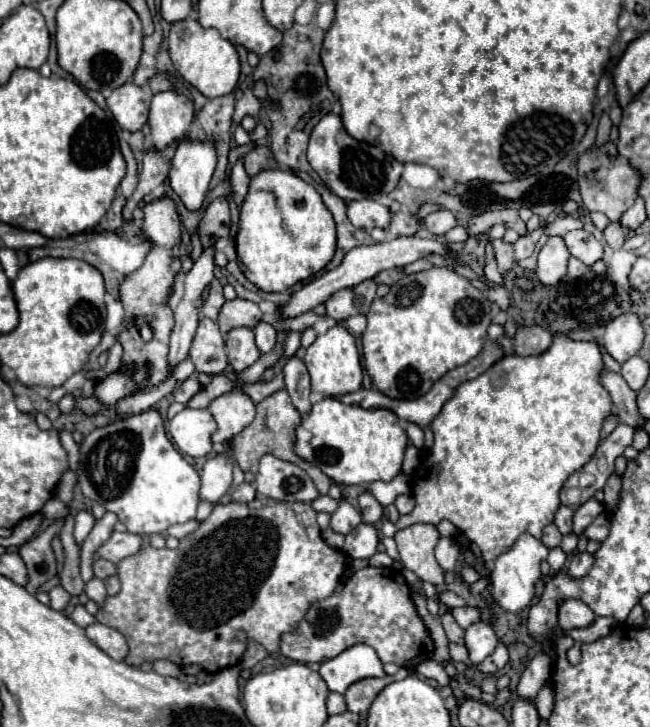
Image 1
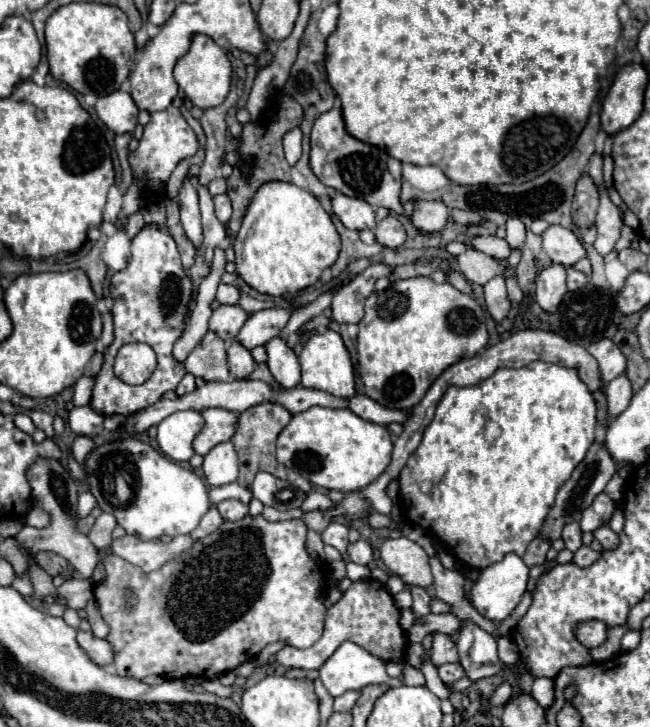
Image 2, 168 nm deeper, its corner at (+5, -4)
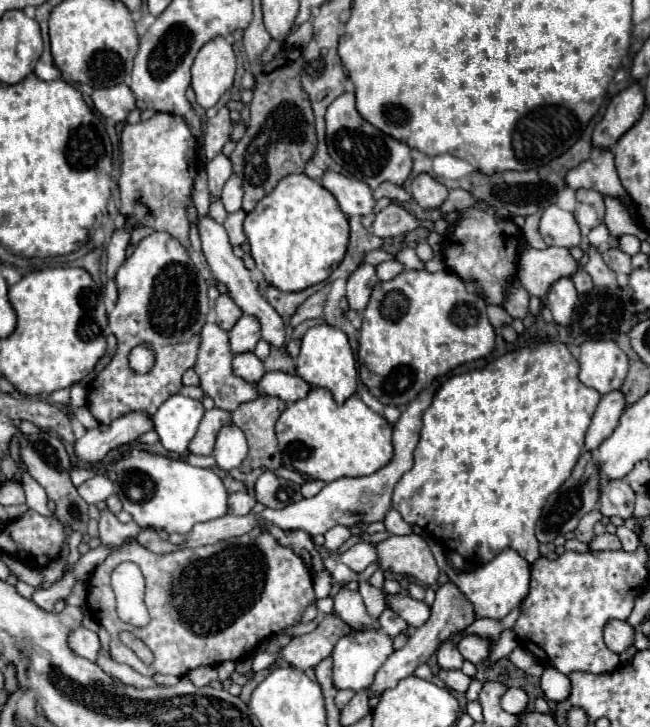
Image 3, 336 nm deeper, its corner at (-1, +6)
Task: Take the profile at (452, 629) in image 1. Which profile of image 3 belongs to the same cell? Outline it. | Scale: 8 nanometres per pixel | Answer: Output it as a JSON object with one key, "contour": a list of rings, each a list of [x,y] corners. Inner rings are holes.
{"contour":[[[452,642],[442,644],[442,646],[438,648],[438,652],[436,652],[436,658],[438,658],[438,666],[440,666],[442,670],[460,670],[462,664],[464,664],[462,654],[458,652],[456,644],[452,644]]]}

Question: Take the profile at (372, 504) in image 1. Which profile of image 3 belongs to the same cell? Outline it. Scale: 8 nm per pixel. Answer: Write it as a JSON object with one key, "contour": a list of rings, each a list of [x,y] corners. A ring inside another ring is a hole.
{"contour":[[[390,510],[390,512],[386,514],[384,524],[386,524],[386,530],[388,530],[390,534],[394,534],[394,536],[404,536],[404,534],[412,534],[412,532],[414,532],[412,526],[408,526],[406,522],[402,522],[402,516],[400,516],[396,510]]]}

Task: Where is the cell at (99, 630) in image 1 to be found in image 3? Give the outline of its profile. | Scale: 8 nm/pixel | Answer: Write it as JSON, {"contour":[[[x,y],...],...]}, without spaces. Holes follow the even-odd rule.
{"contour":[[[80,626],[68,634],[68,646],[74,654],[78,654],[90,662],[94,662],[98,652],[100,652],[98,634],[92,630],[86,630],[84,626]]]}

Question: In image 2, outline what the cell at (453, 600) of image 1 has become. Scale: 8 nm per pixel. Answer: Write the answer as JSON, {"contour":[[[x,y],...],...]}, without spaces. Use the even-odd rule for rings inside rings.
{"contour":[[[472,620],[464,622],[456,646],[460,654],[460,664],[470,680],[492,676],[504,668],[504,664],[498,660],[496,638],[476,626]]]}

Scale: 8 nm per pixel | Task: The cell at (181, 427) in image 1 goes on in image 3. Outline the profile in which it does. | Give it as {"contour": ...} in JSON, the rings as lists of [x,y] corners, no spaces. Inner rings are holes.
{"contour":[[[174,394],[158,408],[158,412],[152,416],[152,422],[162,446],[168,452],[184,454],[188,450],[190,440],[196,434],[202,416],[204,406],[200,400]]]}

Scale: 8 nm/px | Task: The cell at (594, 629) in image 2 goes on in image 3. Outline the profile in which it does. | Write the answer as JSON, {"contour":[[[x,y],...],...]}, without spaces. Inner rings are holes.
{"contour":[[[610,620],[604,628],[604,642],[612,652],[622,654],[634,644],[634,628],[622,620]]]}

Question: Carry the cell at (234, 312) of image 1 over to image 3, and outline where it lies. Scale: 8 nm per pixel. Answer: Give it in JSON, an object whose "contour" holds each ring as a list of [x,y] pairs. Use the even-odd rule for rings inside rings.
{"contour":[[[220,294],[214,302],[214,312],[216,312],[216,324],[222,330],[232,330],[234,322],[238,322],[238,318],[242,316],[242,310],[238,310],[238,306],[234,306],[234,302],[230,302],[228,294]]]}

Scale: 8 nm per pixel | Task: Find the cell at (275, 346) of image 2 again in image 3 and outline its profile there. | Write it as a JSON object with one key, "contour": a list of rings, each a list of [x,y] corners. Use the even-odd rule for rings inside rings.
{"contour":[[[206,216],[206,218],[202,218],[202,222],[198,226],[198,232],[200,232],[200,240],[202,240],[202,250],[204,250],[206,262],[208,262],[210,270],[212,270],[212,274],[216,276],[216,280],[222,282],[228,288],[230,298],[238,304],[238,308],[242,310],[242,314],[254,316],[260,322],[262,338],[268,344],[272,344],[272,346],[284,346],[286,340],[288,340],[286,338],[286,330],[284,330],[284,322],[282,322],[282,318],[278,318],[278,312],[268,304],[268,300],[258,292],[258,282],[252,278],[252,270],[248,270],[244,266],[242,258],[234,256],[232,244],[228,240],[228,234],[226,234],[224,226]]]}

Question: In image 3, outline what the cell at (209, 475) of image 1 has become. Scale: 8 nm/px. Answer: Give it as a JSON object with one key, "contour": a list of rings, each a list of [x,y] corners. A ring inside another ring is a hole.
{"contour":[[[234,424],[222,426],[216,438],[216,446],[212,456],[216,458],[218,468],[222,470],[232,470],[238,468],[242,464],[242,460],[248,454],[248,446],[246,446],[246,438],[242,434],[242,430]]]}

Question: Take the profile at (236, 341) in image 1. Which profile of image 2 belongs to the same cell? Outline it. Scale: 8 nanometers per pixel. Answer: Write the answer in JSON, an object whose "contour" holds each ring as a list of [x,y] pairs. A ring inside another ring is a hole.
{"contour":[[[234,340],[230,346],[228,346],[228,368],[230,368],[230,376],[232,378],[238,378],[238,380],[244,380],[252,374],[256,362],[250,354],[248,348],[244,348],[238,340]]]}

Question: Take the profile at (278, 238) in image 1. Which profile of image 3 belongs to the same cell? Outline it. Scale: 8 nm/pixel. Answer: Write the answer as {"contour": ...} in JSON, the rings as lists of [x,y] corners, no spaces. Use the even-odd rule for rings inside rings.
{"contour":[[[290,174],[258,202],[244,220],[244,234],[266,282],[282,292],[300,292],[324,282],[348,248],[348,218],[334,196],[306,174]]]}

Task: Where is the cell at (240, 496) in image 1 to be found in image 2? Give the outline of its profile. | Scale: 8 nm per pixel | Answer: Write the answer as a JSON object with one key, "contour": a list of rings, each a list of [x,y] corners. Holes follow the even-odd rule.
{"contour":[[[224,500],[218,504],[218,510],[226,520],[240,520],[242,516],[248,514],[248,504],[240,500]]]}

